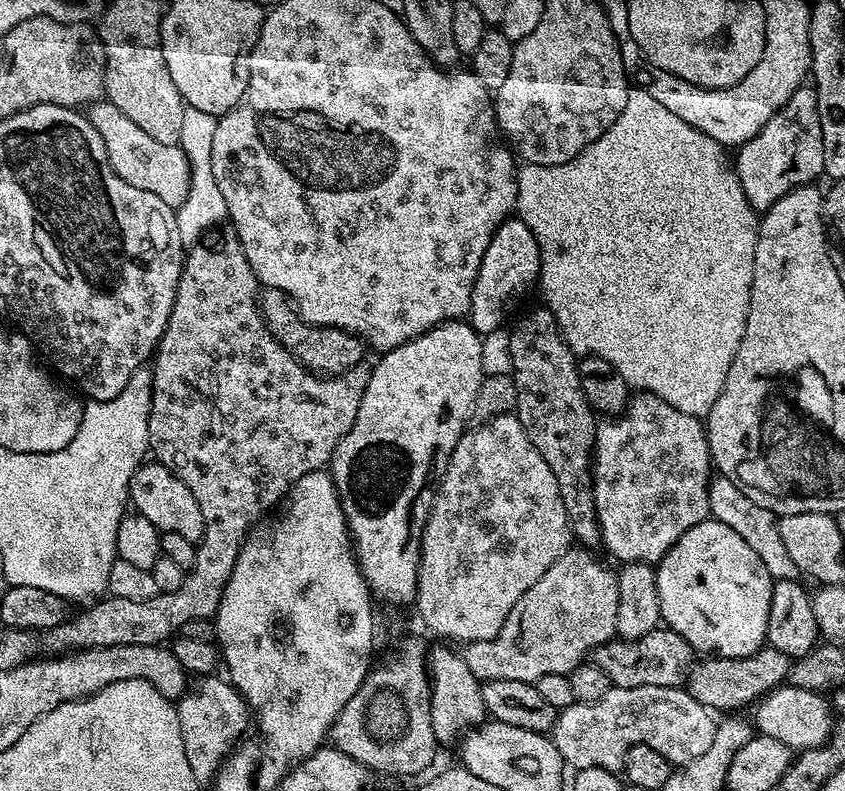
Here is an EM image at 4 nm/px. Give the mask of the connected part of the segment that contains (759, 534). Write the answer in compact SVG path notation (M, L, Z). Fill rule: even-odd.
M719 474L711 477L708 486L708 510L711 519L730 526L730 530L736 531L749 544L750 550L754 550L754 554L758 554L758 558L764 560L766 570L772 575L773 581L797 579L794 562L790 554L786 554L786 546L782 546L777 517L758 506L758 502L746 498L746 494L742 494L742 490L738 490L738 486L730 482L730 478Z

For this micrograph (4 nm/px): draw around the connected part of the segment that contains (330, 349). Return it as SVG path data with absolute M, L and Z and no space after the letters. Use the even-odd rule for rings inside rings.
M261 287L259 294L260 312L268 328L283 348L288 348L305 368L321 376L340 376L346 370L365 363L365 341L345 328L320 328L301 318L293 301L282 290Z

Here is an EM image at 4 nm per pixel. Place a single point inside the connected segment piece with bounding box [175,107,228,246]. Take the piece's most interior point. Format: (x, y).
(204, 207)

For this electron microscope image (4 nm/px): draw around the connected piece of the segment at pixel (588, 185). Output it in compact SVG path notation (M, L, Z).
M632 86L628 89L628 97L622 106L622 114L582 154L578 154L570 162L558 166L542 166L541 164L521 163L516 169L518 182L518 198L516 212L519 219L530 226L534 238L540 247L539 291L544 291L543 303L556 319L556 327L564 341L572 347L577 357L597 356L606 358L610 366L628 383L629 389L649 392L662 402L670 402L682 414L690 414L697 418L707 417L708 412L718 402L718 394L722 394L722 386L726 382L726 374L730 374L730 362L734 362L734 354L742 342L742 334L746 330L750 290L754 278L754 246L758 235L758 213L746 202L746 194L742 194L742 186L738 182L735 171L724 165L725 145L714 138L702 134L694 126L682 122L678 114L670 114L662 102L650 98L645 88Z

